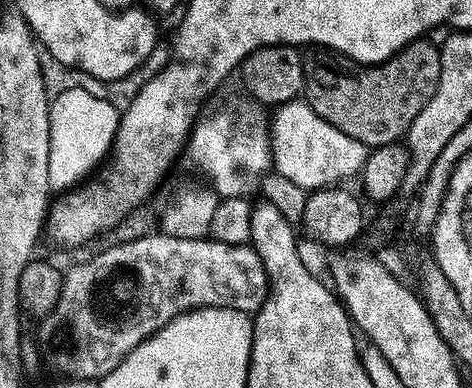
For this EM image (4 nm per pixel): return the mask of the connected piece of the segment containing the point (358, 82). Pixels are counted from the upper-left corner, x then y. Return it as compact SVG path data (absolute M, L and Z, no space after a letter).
M427 37L418 38L393 58L365 65L357 74L343 70L341 59L328 52L305 57L306 101L326 123L369 148L400 142L414 124L414 116L426 108L438 88L440 46L428 41Z

